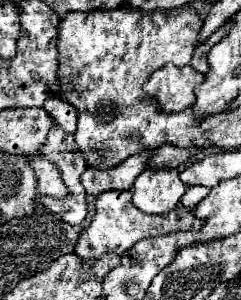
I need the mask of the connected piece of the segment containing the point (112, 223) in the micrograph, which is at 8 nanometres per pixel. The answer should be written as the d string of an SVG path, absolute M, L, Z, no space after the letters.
M108 190L108 192L100 194L100 198L96 198L96 214L94 214L90 226L80 234L74 254L80 256L80 258L100 258L106 252L124 254L136 242L140 242L144 238L164 236L164 234L178 232L178 230L196 230L200 226L202 226L202 222L192 212L176 208L176 210L172 210L168 214L162 214L162 216L150 216L150 214L140 212L132 204L131 190Z

